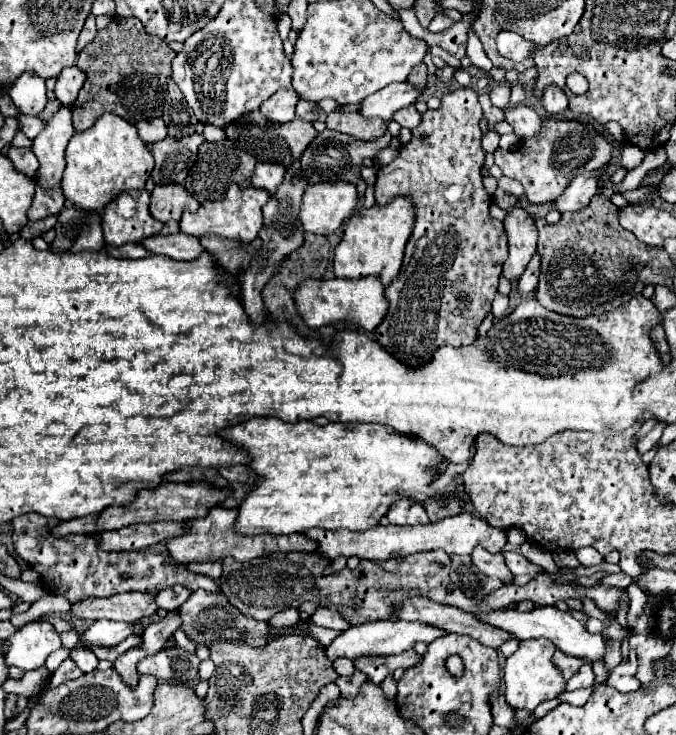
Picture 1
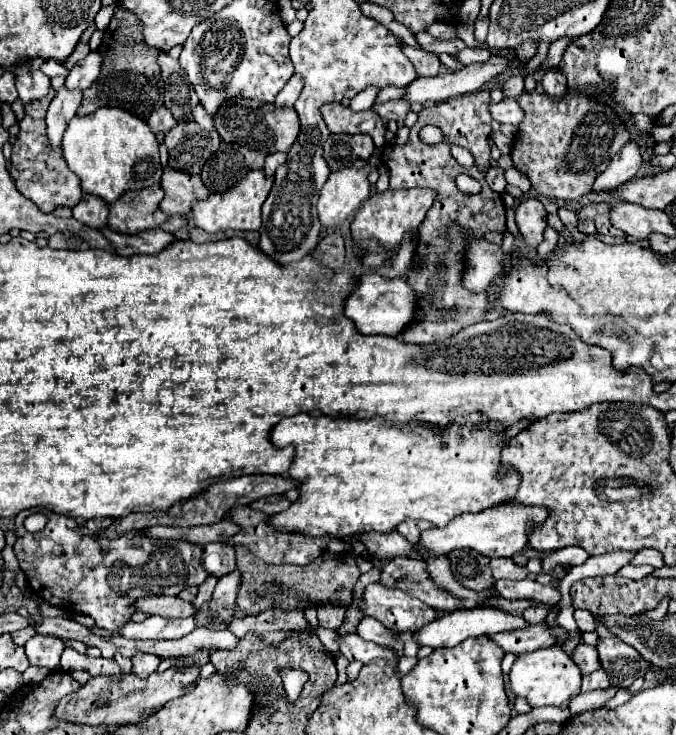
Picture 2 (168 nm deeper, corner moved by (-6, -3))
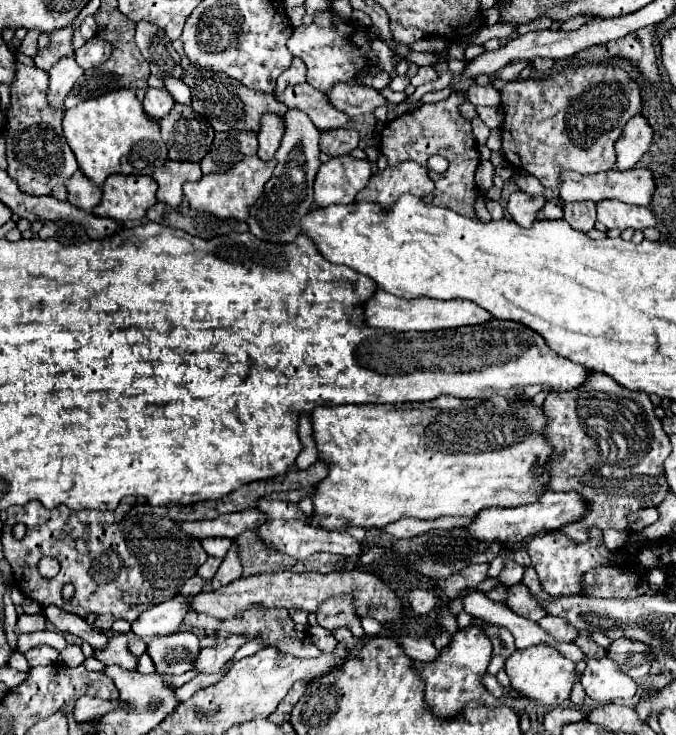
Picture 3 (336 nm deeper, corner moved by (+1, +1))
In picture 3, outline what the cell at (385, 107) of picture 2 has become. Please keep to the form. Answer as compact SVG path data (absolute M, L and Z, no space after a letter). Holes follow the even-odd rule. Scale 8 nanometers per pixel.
M339 83L339 87L329 89L325 95L335 109L343 111L349 117L371 113L375 107L385 105L385 99L381 97L381 93L365 85Z

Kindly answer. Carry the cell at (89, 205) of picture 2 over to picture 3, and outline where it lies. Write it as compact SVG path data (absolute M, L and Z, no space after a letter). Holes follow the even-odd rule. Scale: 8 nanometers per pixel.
M77 169L75 175L65 181L65 187L67 187L67 193L69 193L69 203L83 209L83 211L97 207L99 201L101 201L101 195L103 195L101 187L91 183L89 179L85 179L81 169Z

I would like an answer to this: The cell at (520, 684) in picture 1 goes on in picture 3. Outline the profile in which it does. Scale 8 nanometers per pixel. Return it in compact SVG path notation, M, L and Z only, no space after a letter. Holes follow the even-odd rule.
M533 645L527 649L517 649L507 659L505 671L511 679L513 689L517 689L521 695L525 695L527 699L541 703L541 705L563 705L569 699L569 693L571 693L575 681L581 679L575 669L575 663L565 659L557 649L547 647L547 645Z

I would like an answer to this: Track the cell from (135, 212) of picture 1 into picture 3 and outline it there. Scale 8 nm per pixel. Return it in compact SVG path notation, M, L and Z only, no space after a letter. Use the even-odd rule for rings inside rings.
M111 175L103 183L103 199L95 207L95 215L97 217L117 219L117 221L123 221L123 223L127 223L127 221L141 221L145 217L147 209L153 203L157 203L155 191L157 191L157 183L149 175Z

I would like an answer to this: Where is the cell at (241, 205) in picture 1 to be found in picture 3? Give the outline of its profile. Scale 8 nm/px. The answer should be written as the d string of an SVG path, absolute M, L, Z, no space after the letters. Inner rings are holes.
M251 155L241 159L241 163L237 163L229 171L205 173L199 181L185 183L183 191L185 191L185 197L189 199L189 205L197 211L209 211L219 219L245 221L249 215L249 207L261 197L263 185L267 183L267 179L271 179L275 165L277 165L277 159L261 161L257 155ZM227 179L243 179L243 181L227 181Z

